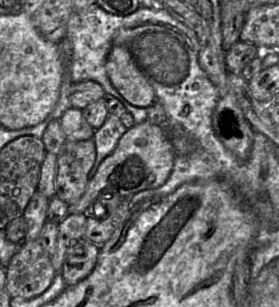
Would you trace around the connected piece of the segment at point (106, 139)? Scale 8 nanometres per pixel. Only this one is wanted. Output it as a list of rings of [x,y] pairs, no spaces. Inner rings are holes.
[[[108,114],[104,124],[95,131],[93,138],[96,146],[96,160],[89,172],[89,180],[95,176],[101,162],[114,151],[127,130],[128,128],[123,125],[120,118]]]

